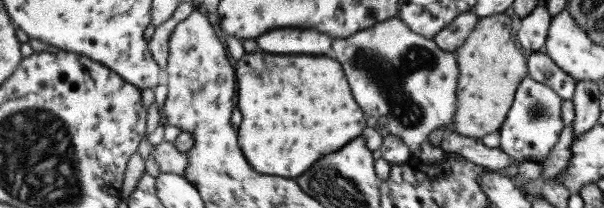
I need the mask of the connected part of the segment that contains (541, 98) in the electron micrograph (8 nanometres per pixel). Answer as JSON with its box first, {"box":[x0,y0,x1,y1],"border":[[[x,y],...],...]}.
{"box":[498,75,565,164],"border":[[[528,75],[522,80],[518,88],[517,97],[504,126],[498,132],[500,136],[499,148],[506,151],[517,162],[533,162],[540,164],[548,159],[550,151],[560,139],[564,131],[563,107],[565,100],[558,95],[554,88],[540,83]]]}

